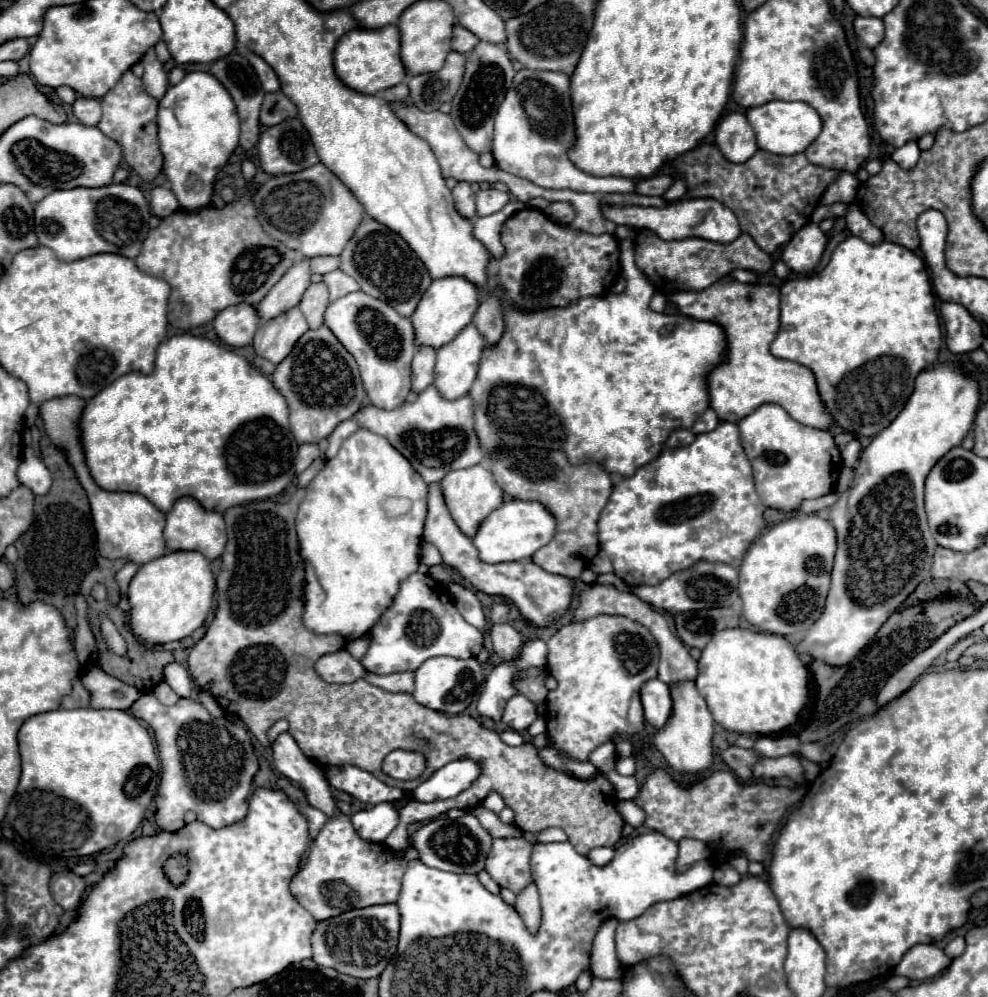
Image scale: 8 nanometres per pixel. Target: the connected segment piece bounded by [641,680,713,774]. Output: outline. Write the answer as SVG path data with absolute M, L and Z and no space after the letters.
M685 680L679 684L671 684L671 698L673 698L673 712L667 720L667 724L655 732L651 744L641 744L641 750L645 746L653 746L659 750L667 764L677 770L677 772L701 772L707 770L713 762L713 752L711 752L711 736L713 736L713 716L707 710L705 700L699 696L695 682Z

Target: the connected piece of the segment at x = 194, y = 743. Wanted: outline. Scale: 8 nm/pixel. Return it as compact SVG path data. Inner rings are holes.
M145 694L127 712L145 720L155 732L159 760L163 764L163 776L155 796L155 822L161 830L177 832L183 828L187 810L193 810L197 820L211 828L225 828L247 816L247 796L259 764L243 726L227 718L213 718L203 704L191 698L181 698L177 704L165 706L153 694Z

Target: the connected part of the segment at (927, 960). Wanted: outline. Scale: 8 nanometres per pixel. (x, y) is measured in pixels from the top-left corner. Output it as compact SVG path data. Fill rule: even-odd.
M917 944L907 952L907 956L903 956L893 974L909 980L927 980L945 970L949 962L951 960L945 956L945 952L935 944Z

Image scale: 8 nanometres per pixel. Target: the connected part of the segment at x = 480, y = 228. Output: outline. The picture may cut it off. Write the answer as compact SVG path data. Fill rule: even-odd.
M511 200L503 210L491 214L491 216L483 216L483 218L477 218L473 222L473 236L485 244L487 250L491 250L495 256L501 256L503 254L503 246L499 242L499 228L501 224L515 212L527 208L525 202L519 202L519 200Z

